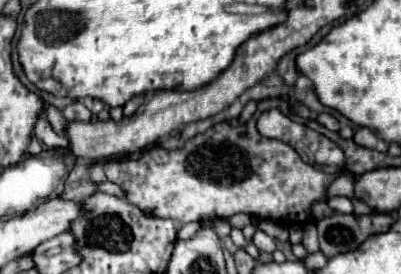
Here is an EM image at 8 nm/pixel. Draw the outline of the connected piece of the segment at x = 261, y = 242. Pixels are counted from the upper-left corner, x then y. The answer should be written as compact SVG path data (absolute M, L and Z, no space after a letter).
M256 229L254 237L252 237L252 243L258 247L258 251L268 251L268 253L272 253L272 251L276 249L274 239L272 239L270 235L266 235L264 231L260 231L260 229Z

